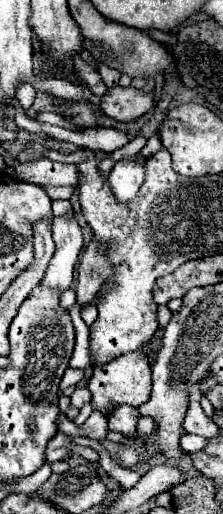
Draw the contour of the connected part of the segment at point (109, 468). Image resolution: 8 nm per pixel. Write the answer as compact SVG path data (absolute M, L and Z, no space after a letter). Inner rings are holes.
M70 436L70 440L76 442L76 444L80 444L80 446L94 448L94 450L98 452L98 458L100 458L98 462L102 464L102 468L104 468L114 480L118 480L122 488L132 488L132 486L140 480L140 474L136 474L136 472L132 472L132 470L126 470L126 468L118 466L118 464L110 458L108 450L106 450L98 440L92 440L92 438L86 438L86 436Z

